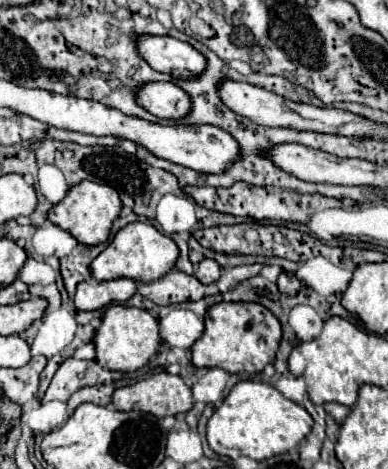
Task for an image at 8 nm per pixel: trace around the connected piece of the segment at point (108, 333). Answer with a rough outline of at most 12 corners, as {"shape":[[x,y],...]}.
{"shape":[[111,305],[95,333],[97,363],[137,371],[161,343],[157,319]]}

